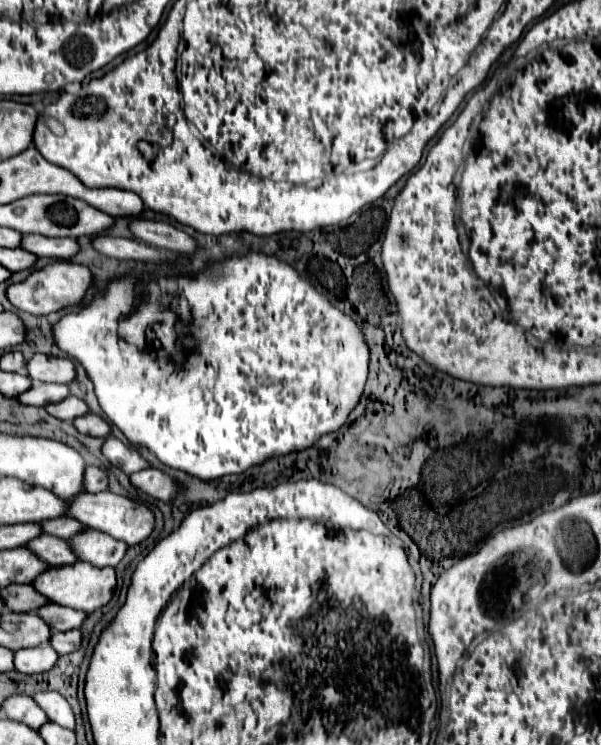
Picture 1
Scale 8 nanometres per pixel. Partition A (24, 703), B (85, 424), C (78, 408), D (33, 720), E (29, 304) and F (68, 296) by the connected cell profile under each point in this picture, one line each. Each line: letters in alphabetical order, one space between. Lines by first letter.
A D
B
C
E F

